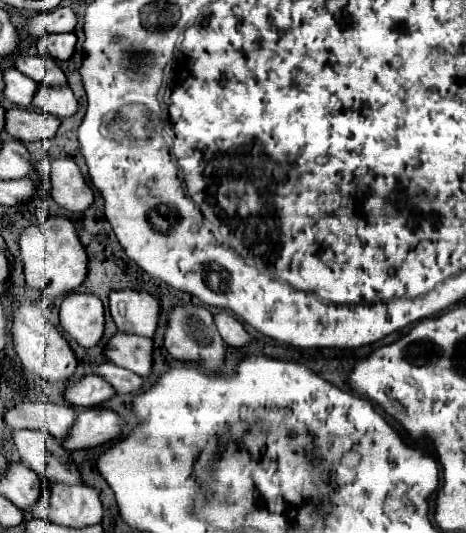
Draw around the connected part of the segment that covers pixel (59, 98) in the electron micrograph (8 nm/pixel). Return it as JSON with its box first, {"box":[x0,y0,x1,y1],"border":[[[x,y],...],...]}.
{"box":[34,84,78,118],"border":[[[50,84],[40,86],[40,90],[34,96],[34,104],[38,108],[58,116],[58,118],[72,116],[76,112],[76,108],[78,108],[76,98],[74,98],[74,94],[72,94],[72,90],[68,86],[56,88],[56,86],[50,86]]]}

